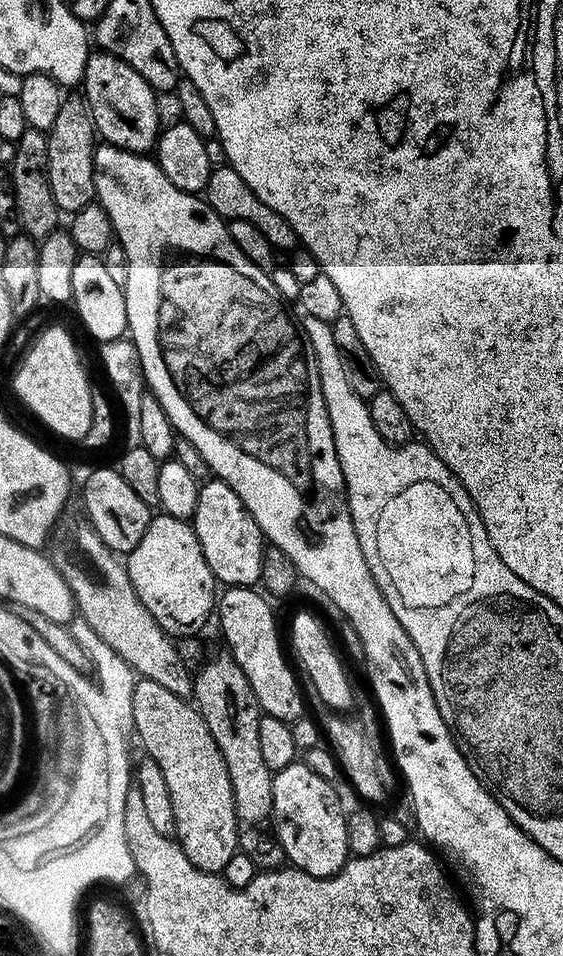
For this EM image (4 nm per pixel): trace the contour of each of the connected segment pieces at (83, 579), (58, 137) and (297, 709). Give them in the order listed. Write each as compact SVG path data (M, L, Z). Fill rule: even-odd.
M57 527L54 544L55 540L56 548L51 551L49 549L49 560L63 574L72 593L76 595L79 615L86 618L102 638L102 642L106 642L110 650L119 654L132 667L137 677L166 686L170 694L191 697L194 676L189 665L182 662L173 637L164 632L162 626L154 622L150 610L142 606L128 577L128 569L117 554L101 544L85 546L83 536L76 528Z
M70 94L64 96L62 106L58 110L58 118L54 118L54 126L46 133L48 137L48 161L46 162L46 178L50 186L50 194L54 194L54 202L61 213L73 214L82 210L96 200L94 186L94 129L92 116L88 113L88 105L83 95Z
M225 587L218 596L220 628L224 631L225 642L228 643L227 651L232 659L238 662L238 666L242 666L242 674L246 674L261 709L279 720L296 722L303 714L304 708L306 712L306 700L304 704L303 698L300 697L300 688L296 685L296 676L280 649L276 616L267 602L269 603L255 587Z

